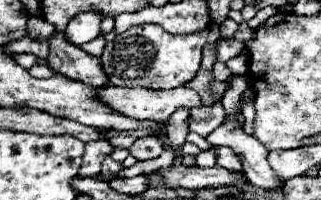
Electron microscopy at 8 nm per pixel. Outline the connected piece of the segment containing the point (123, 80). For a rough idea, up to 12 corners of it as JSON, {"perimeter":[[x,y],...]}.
{"perimeter":[[139,24],[107,42],[113,86],[169,90],[189,82],[219,26],[173,36]]}

